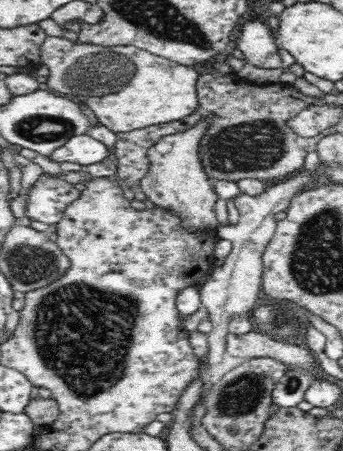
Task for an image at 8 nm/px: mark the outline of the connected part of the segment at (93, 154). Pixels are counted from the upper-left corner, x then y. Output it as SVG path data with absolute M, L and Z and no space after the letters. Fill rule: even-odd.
M83 134L70 137L69 141L66 141L61 147L54 149L50 159L59 164L71 161L88 166L107 159L108 155L108 147L104 143L97 141L89 134Z

